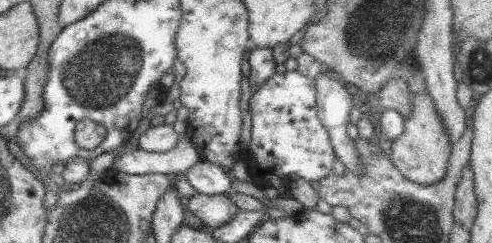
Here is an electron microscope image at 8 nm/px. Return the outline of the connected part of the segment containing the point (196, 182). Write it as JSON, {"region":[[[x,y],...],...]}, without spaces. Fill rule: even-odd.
{"region":[[[204,159],[190,167],[185,178],[198,193],[209,196],[227,193],[234,187],[224,169]]]}

